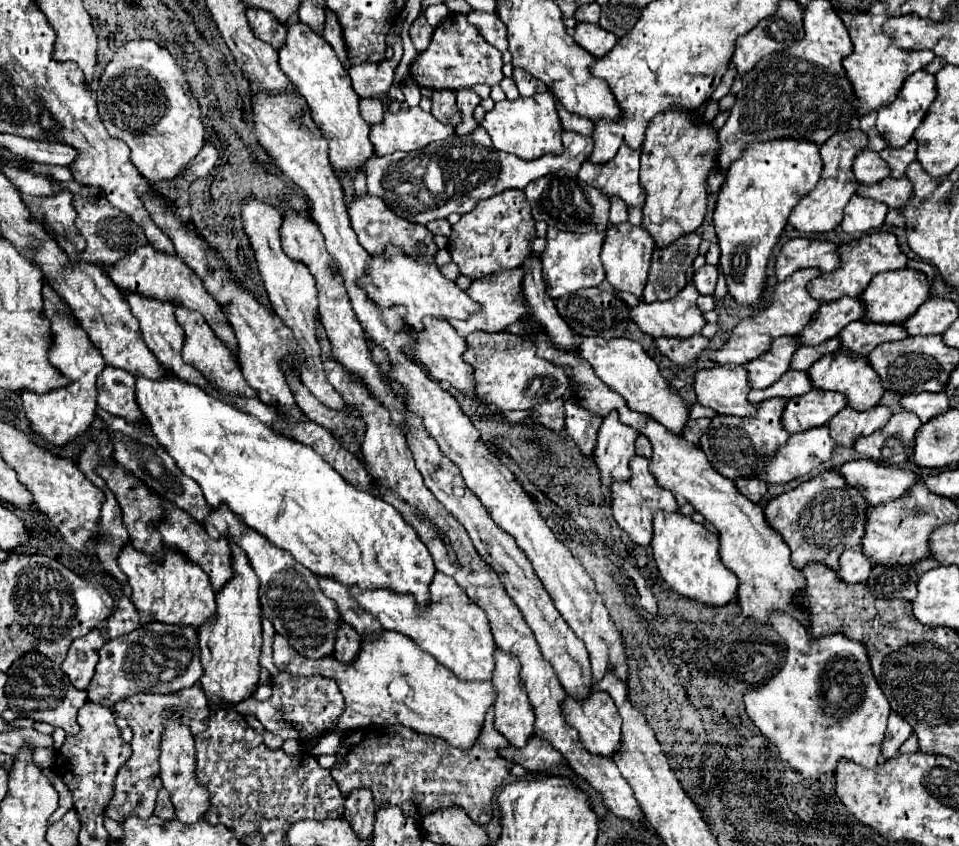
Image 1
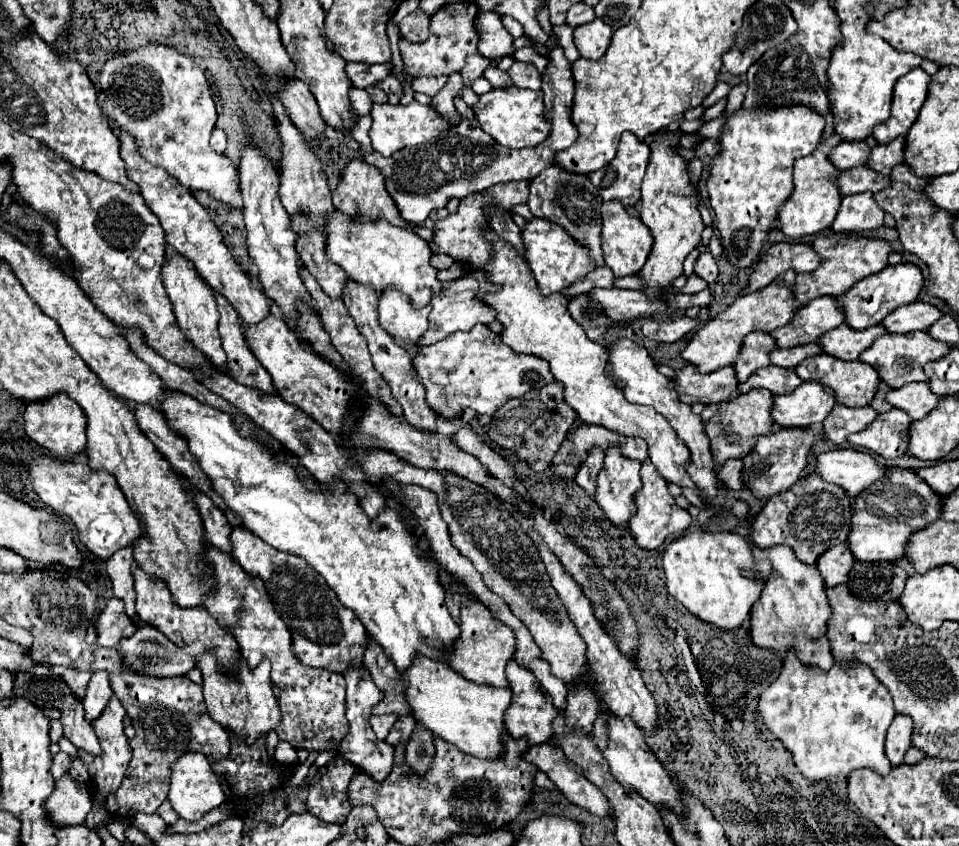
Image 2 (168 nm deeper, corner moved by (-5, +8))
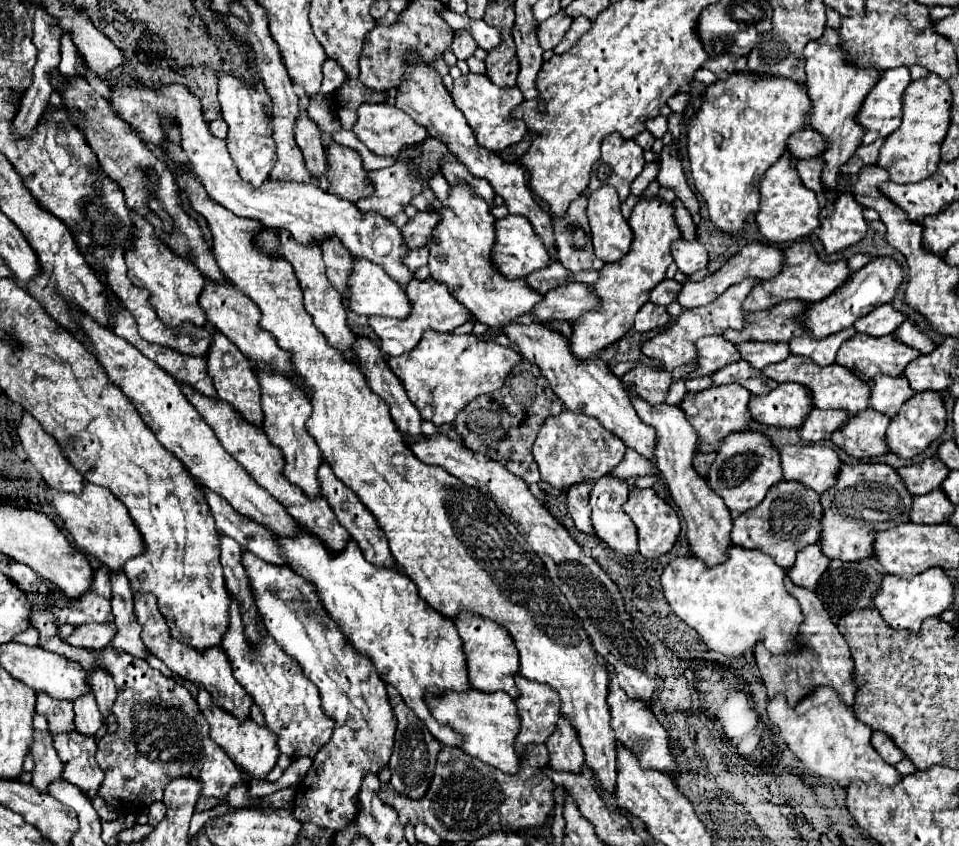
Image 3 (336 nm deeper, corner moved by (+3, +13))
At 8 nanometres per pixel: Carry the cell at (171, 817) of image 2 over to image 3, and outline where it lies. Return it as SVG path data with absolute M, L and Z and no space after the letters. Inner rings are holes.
M155 801L149 805L149 823L155 827L161 823L161 819L165 817L165 805L163 801Z

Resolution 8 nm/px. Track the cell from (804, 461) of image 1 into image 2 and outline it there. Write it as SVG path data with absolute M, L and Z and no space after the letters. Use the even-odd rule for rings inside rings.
M781 428L771 434L759 436L755 448L741 460L743 462L743 486L753 492L755 498L759 500L769 500L775 494L781 494L789 490L803 468L807 466L807 456L815 446L815 434L807 428Z

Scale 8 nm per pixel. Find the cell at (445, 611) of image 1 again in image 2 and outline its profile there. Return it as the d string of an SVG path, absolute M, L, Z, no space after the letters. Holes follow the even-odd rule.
M447 592L447 608L451 614L455 614L455 620L461 628L461 636L455 642L455 656L451 656L451 668L465 676L469 682L475 684L487 684L495 688L509 686L505 678L505 666L515 654L515 634L509 626L505 626L501 620L497 620L487 606L469 600L459 594Z

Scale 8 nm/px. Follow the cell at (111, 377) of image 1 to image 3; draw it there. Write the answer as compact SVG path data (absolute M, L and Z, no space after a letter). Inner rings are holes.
M201 485L205 499L209 501L207 505L211 507L211 515L217 523L217 531L223 535L233 537L243 549L253 551L255 555L259 555L261 559L269 561L269 563L277 563L277 565L285 565L285 561L281 559L275 539L263 529L263 525L255 523L255 521L247 521L243 515L239 515L221 495L215 495L215 491L207 491Z

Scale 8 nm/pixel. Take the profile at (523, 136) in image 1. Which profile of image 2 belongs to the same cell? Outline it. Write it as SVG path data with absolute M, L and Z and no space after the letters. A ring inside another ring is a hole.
M515 86L493 88L487 94L479 96L479 102L471 106L479 126L501 146L505 148L531 148L541 144L551 132L547 120L543 120L543 92L521 90Z

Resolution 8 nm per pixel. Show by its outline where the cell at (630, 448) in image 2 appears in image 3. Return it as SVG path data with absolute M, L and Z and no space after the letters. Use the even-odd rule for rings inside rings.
M563 411L557 417L549 417L533 445L533 457L541 471L541 481L549 483L555 489L565 489L579 479L599 479L607 471L615 469L625 457L627 445L611 435L597 419L589 415L579 415L573 411Z

